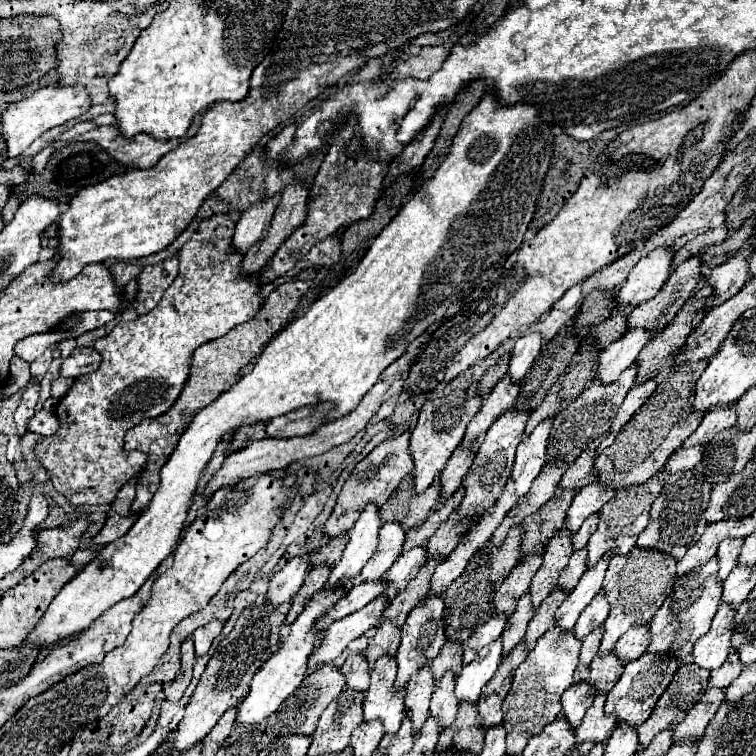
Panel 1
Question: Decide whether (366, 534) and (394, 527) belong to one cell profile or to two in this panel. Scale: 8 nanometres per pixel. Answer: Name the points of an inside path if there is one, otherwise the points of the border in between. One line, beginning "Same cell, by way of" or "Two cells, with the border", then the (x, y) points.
Two cells, with the border (359, 578), (362, 568), (372, 558), (378, 547), (379, 531), (383, 524)

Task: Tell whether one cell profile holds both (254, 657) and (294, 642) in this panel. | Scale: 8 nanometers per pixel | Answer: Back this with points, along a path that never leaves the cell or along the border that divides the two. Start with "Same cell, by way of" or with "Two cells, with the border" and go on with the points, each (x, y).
Two cells, with the border (241, 703), (249, 694), (252, 678), (255, 676), (255, 673), (268, 661), (268, 658), (277, 650), (277, 647), (279, 646), (280, 642)

